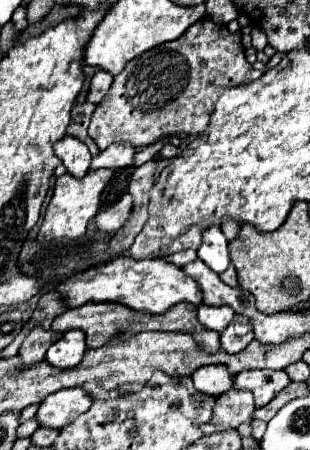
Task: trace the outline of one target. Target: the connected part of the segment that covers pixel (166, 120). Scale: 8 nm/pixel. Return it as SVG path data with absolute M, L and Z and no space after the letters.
M197 21L193 23L179 39L163 43L159 47L153 47L133 61L127 63L127 67L115 75L115 81L105 95L101 103L97 103L91 125L89 125L89 137L95 139L99 149L107 149L113 143L133 143L135 149L147 147L159 139L187 133L187 135L199 135L205 131L209 123L209 115L215 107L215 101L219 99L221 91L225 87L237 87L247 85L253 79L257 79L261 71L253 69L253 65L245 59L245 49L241 43L241 31L231 33L227 27L215 27L213 23Z

